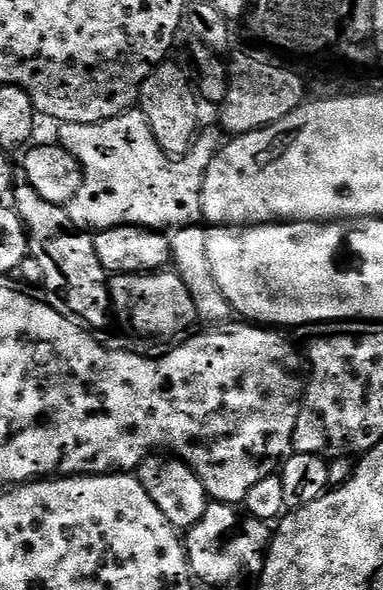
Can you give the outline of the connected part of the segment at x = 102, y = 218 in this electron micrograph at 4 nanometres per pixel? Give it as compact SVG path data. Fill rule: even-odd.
M128 110L96 124L59 124L58 143L74 154L83 168L81 190L66 205L75 227L98 234L111 228L178 230L198 225L205 174L221 147L220 129L205 128L196 135L190 150L176 158L161 150L145 114L138 110ZM167 203L179 208L159 208Z

